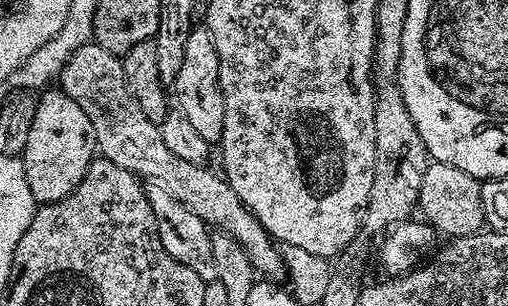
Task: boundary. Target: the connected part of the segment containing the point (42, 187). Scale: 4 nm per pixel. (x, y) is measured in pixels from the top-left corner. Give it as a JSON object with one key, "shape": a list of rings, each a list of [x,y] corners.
{"shape":[[[61,88],[44,89],[35,103],[33,128],[29,128],[29,140],[25,140],[21,155],[25,180],[29,180],[36,203],[56,202],[69,196],[69,192],[81,184],[96,154],[93,124],[89,124],[89,116],[81,112],[77,100],[73,100]]]}

